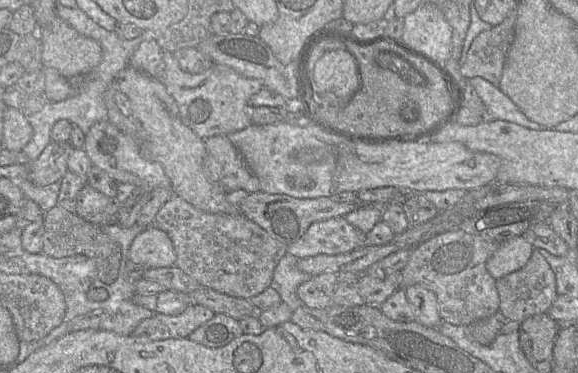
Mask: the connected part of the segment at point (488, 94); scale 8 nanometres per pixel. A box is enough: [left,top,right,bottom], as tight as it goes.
[468,76,555,130]

